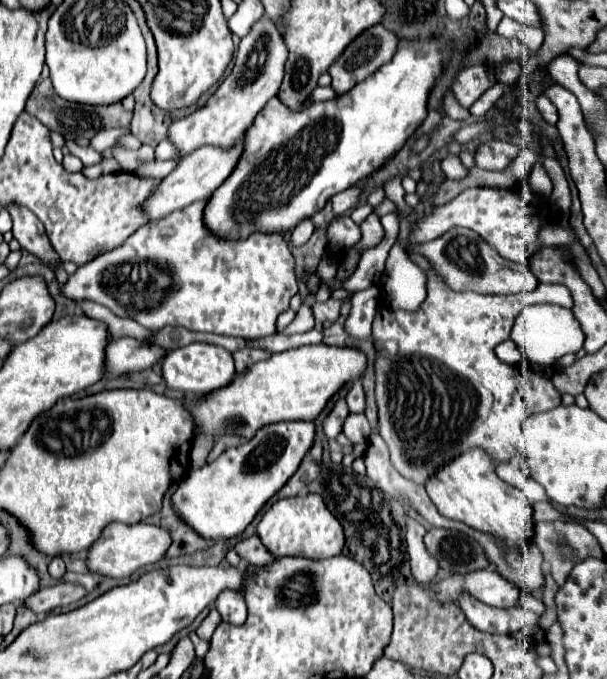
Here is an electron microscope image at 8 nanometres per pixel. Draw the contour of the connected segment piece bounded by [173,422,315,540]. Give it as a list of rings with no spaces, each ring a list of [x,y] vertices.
[[[277,422],[261,428],[249,442],[225,450],[215,462],[191,470],[177,492],[173,508],[203,538],[239,536],[263,504],[295,474],[315,442],[315,422]]]

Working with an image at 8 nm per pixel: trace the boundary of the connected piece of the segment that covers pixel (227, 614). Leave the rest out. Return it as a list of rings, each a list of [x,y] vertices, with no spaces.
[[[225,590],[223,594],[219,594],[219,598],[215,600],[215,608],[219,610],[223,622],[241,626],[247,618],[247,606],[243,600],[243,594],[235,592],[235,590]]]

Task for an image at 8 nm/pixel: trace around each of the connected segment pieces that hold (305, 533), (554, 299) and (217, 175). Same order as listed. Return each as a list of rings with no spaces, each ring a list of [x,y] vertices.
[[[319,494],[283,498],[275,502],[257,524],[257,536],[263,546],[275,556],[305,556],[305,558],[329,558],[341,554],[345,544],[343,528],[337,518],[327,510],[323,498]]]
[[[417,254],[411,256],[411,260],[415,260],[415,264],[419,264],[427,276],[429,276],[429,282],[427,282],[427,300],[423,302],[423,306],[419,308],[419,312],[403,312],[403,310],[387,310],[387,304],[385,302],[379,302],[377,306],[377,316],[375,316],[375,322],[373,322],[373,338],[375,338],[375,348],[377,348],[377,362],[375,362],[375,376],[377,376],[377,384],[375,384],[375,396],[377,396],[377,404],[379,404],[379,434],[383,436],[383,440],[387,442],[389,446],[389,452],[391,452],[391,464],[395,466],[395,470],[407,478],[407,480],[413,480],[417,484],[425,484],[439,468],[443,468],[447,462],[451,462],[451,458],[457,458],[459,454],[465,454],[467,450],[471,448],[483,448],[491,460],[495,464],[501,464],[501,462],[509,462],[513,456],[519,456],[517,448],[513,446],[513,426],[521,424],[529,414],[527,414],[527,404],[543,404],[543,406],[559,406],[561,404],[561,394],[555,390],[553,382],[543,376],[537,376],[537,374],[525,374],[521,370],[521,366],[509,366],[505,362],[501,362],[497,356],[495,356],[495,346],[499,342],[505,342],[511,334],[511,326],[515,324],[515,318],[519,316],[519,312],[525,308],[525,306],[531,306],[531,304],[561,304],[565,308],[571,308],[573,306],[573,298],[571,298],[571,292],[567,286],[563,284],[539,284],[533,292],[527,292],[527,294],[511,294],[511,296],[487,296],[487,294],[475,294],[475,292],[453,292],[451,288],[445,286],[445,282],[441,278],[435,276],[435,272],[431,270],[429,262],[425,258],[419,258]]]
[[[243,140],[237,142],[235,146],[231,146],[231,150],[221,150],[217,146],[203,146],[203,148],[195,150],[193,154],[187,154],[187,158],[183,158],[179,162],[177,170],[171,172],[163,180],[163,184],[157,188],[157,192],[143,204],[149,218],[159,220],[159,218],[165,218],[167,214],[171,214],[175,210],[189,206],[195,200],[209,198],[213,194],[213,190],[219,188],[231,176],[231,170],[235,170],[241,154],[243,154]]]

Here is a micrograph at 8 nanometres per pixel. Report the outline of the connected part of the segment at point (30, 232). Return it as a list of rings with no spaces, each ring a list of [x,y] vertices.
[[[7,206],[7,210],[13,218],[13,236],[21,244],[21,248],[29,250],[31,254],[39,256],[45,264],[55,268],[59,256],[51,248],[49,238],[45,234],[45,226],[39,222],[39,218],[31,214],[31,210],[27,210],[25,206]]]

